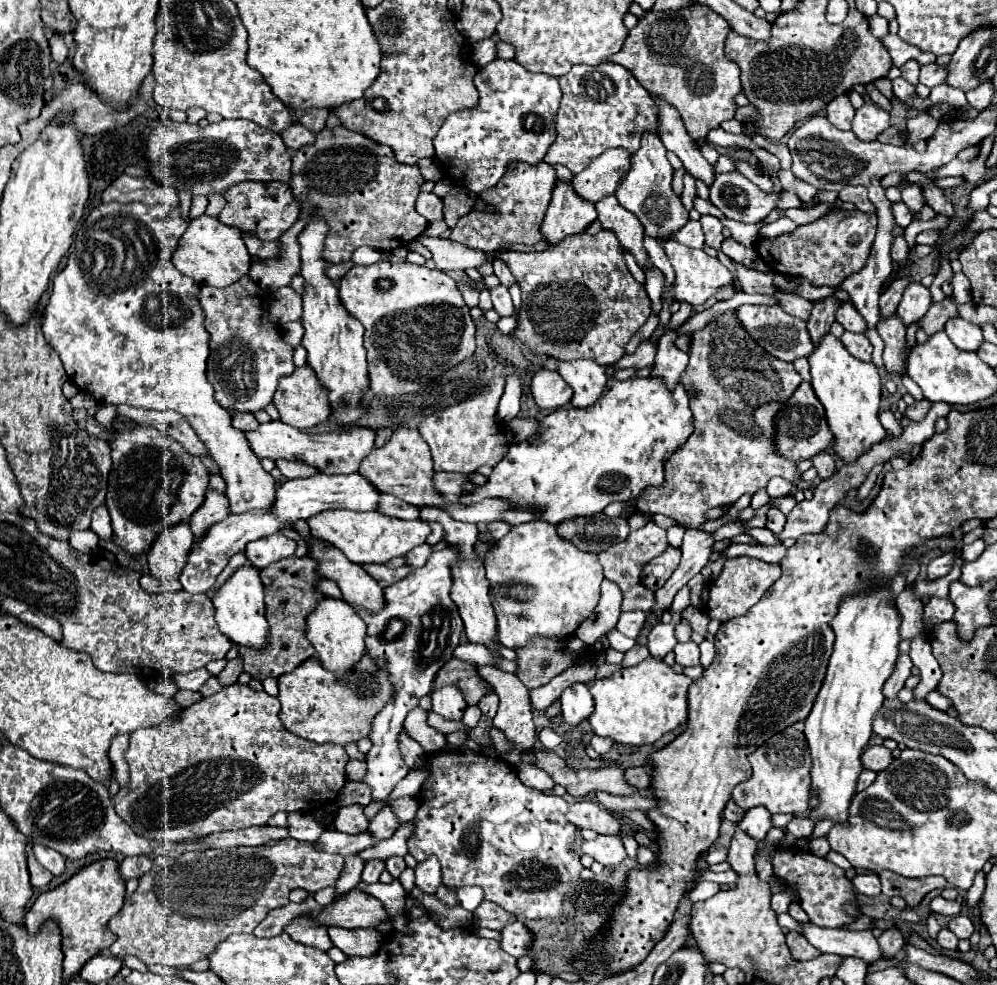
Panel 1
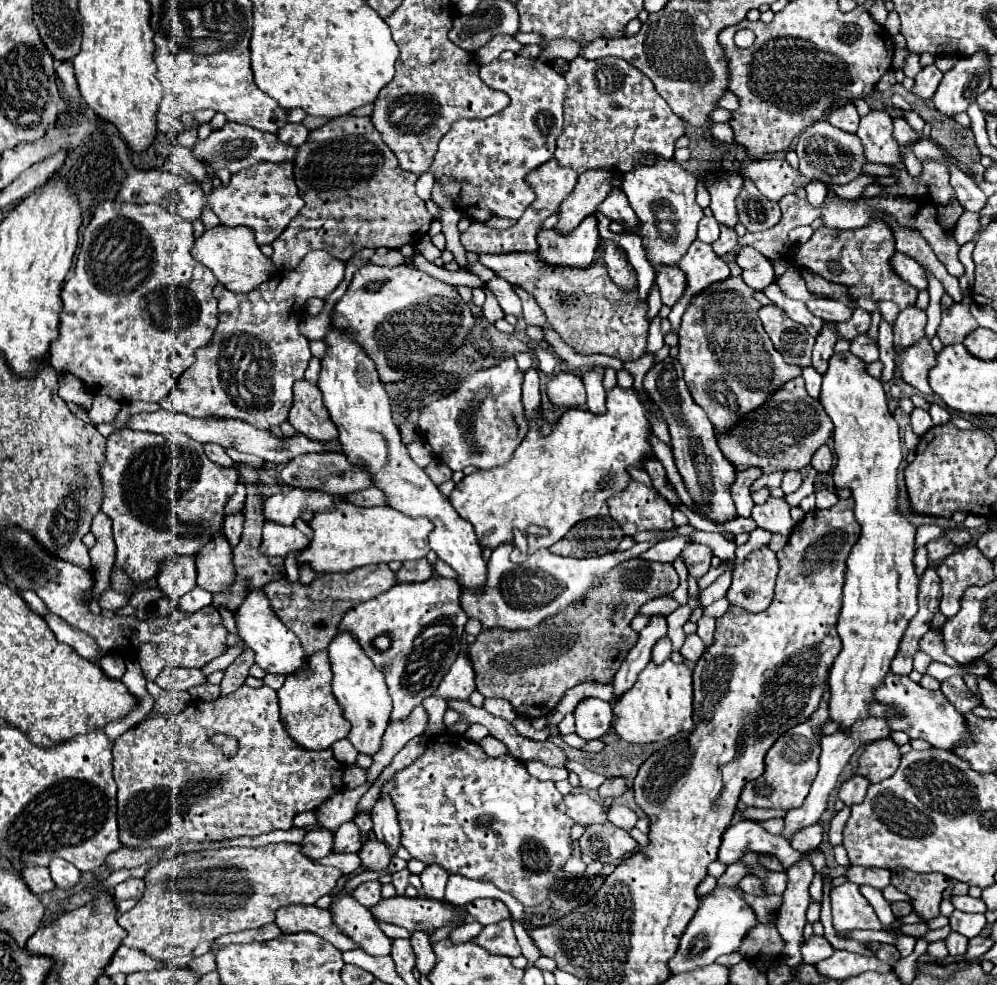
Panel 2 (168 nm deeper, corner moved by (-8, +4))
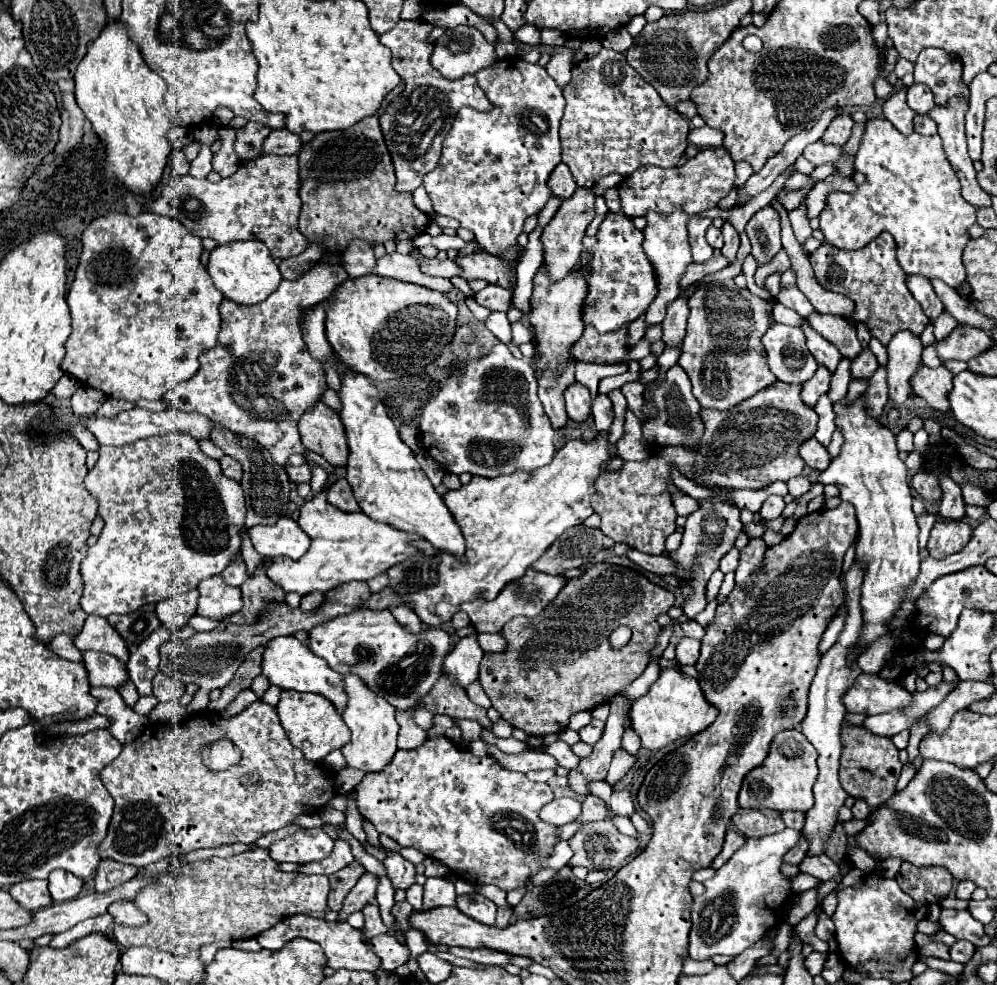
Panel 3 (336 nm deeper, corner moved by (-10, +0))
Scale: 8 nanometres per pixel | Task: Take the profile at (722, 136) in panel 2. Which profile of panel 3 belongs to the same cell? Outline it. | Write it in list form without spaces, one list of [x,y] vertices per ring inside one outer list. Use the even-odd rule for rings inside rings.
[[[703,126],[703,128],[691,128],[689,130],[689,142],[695,144],[695,146],[719,146],[723,140],[723,134],[719,130],[713,130],[709,126]]]

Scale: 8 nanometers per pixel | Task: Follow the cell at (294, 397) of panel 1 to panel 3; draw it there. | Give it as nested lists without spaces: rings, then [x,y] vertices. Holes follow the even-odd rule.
[[[319,402],[305,412],[299,422],[299,432],[307,450],[323,456],[331,466],[347,464],[347,436],[335,410]]]

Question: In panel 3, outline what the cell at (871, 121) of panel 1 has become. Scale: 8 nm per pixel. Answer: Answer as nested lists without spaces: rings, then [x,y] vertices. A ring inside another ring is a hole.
[[[869,120],[855,158],[855,168],[865,174],[865,184],[859,184],[853,194],[833,192],[819,216],[825,242],[839,250],[859,250],[881,232],[889,232],[897,244],[897,262],[907,276],[919,274],[925,278],[939,278],[951,288],[959,290],[967,278],[961,254],[969,242],[969,228],[975,224],[977,214],[975,208],[961,196],[959,178],[941,150],[939,136],[903,136],[889,120]]]

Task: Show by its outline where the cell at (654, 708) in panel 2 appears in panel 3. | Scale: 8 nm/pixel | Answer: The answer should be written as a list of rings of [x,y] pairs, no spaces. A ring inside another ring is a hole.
[[[665,668],[657,682],[651,686],[651,690],[643,698],[635,700],[631,708],[633,730],[639,734],[641,746],[647,750],[659,750],[675,742],[677,738],[695,736],[711,726],[715,718],[717,708],[705,700],[697,678],[685,676],[675,668]]]

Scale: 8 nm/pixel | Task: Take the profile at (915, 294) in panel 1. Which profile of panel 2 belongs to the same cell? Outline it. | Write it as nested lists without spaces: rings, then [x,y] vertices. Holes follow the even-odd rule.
[[[911,304],[909,308],[901,310],[895,320],[895,350],[903,350],[911,344],[915,344],[919,338],[925,336],[925,324],[927,314],[917,304]]]

